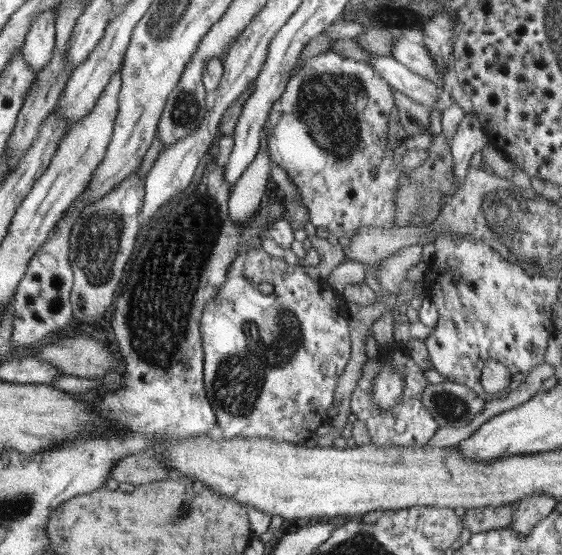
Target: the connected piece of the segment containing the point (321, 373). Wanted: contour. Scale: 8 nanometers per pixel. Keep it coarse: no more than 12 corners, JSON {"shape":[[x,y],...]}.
{"shape":[[260,246],[200,319],[217,435],[302,444],[351,358],[327,286]]}

